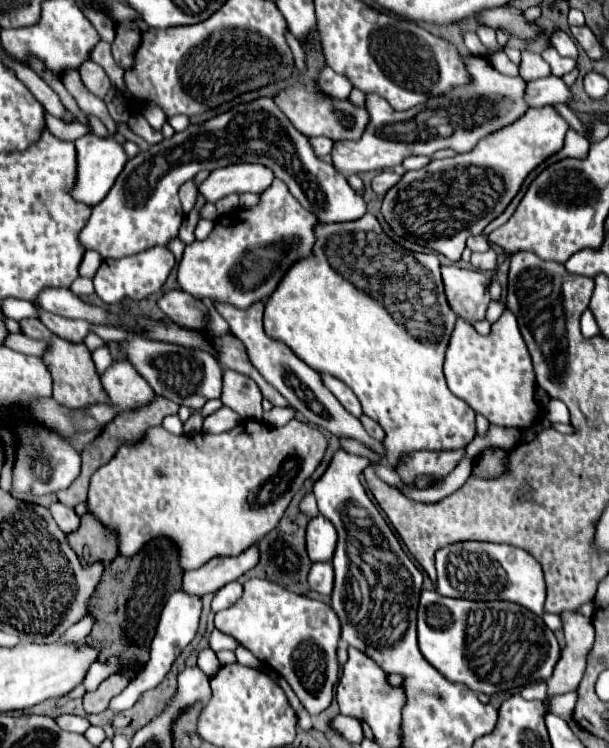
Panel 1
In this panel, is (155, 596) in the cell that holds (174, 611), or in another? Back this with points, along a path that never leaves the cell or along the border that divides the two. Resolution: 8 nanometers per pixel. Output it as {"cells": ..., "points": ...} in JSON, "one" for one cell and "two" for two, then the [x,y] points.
{"cells":"two","points":[[143,664],[149,661],[150,645],[158,626],[160,613],[165,607],[168,597],[174,591],[182,588]]}

